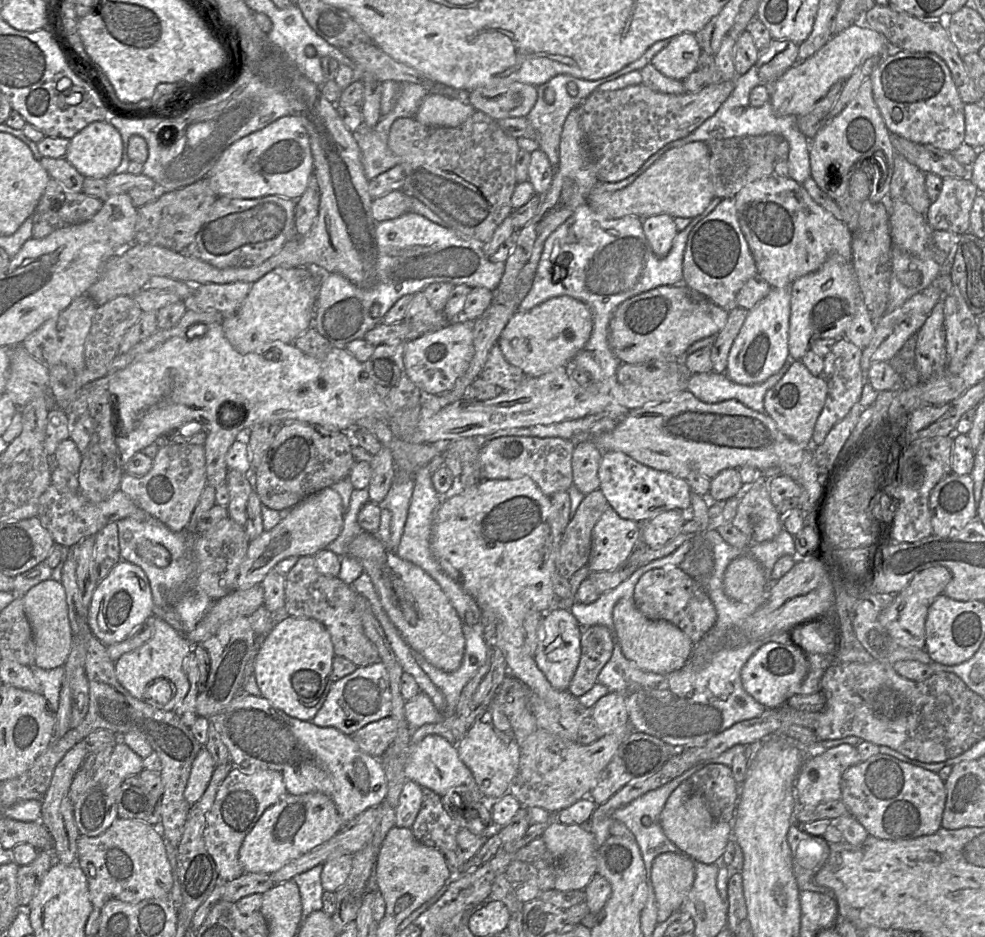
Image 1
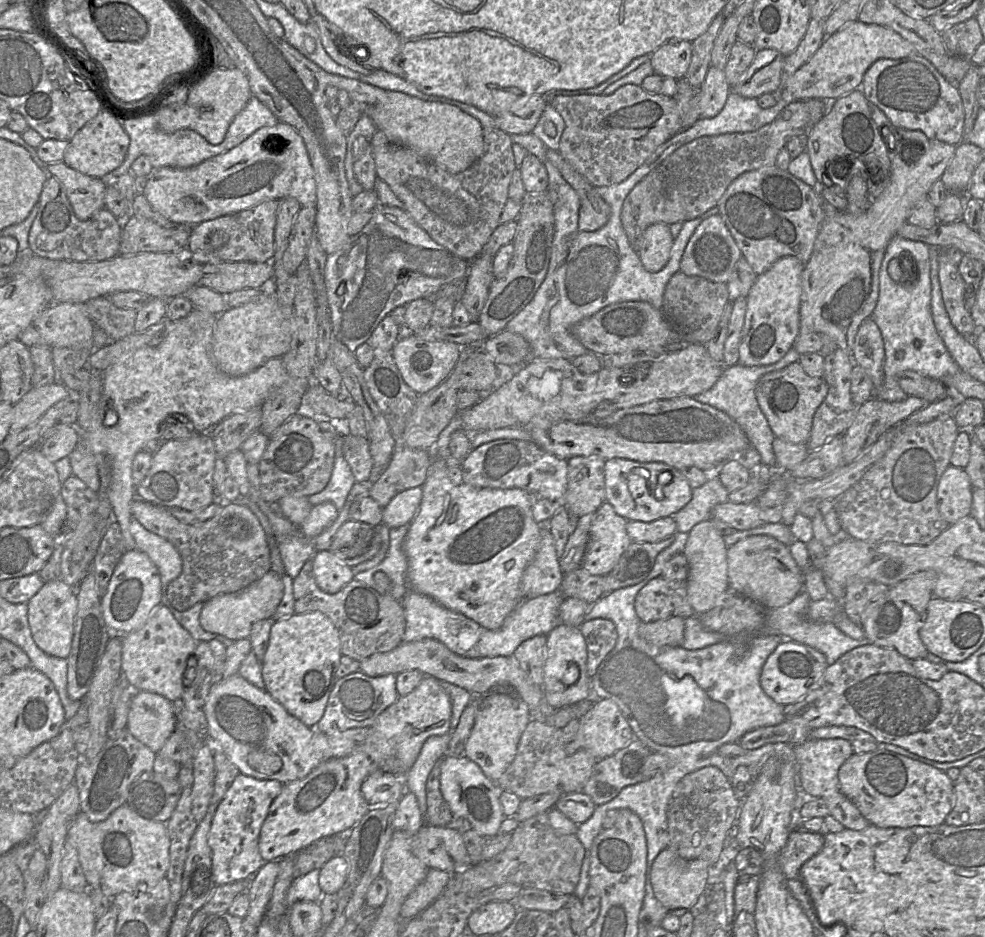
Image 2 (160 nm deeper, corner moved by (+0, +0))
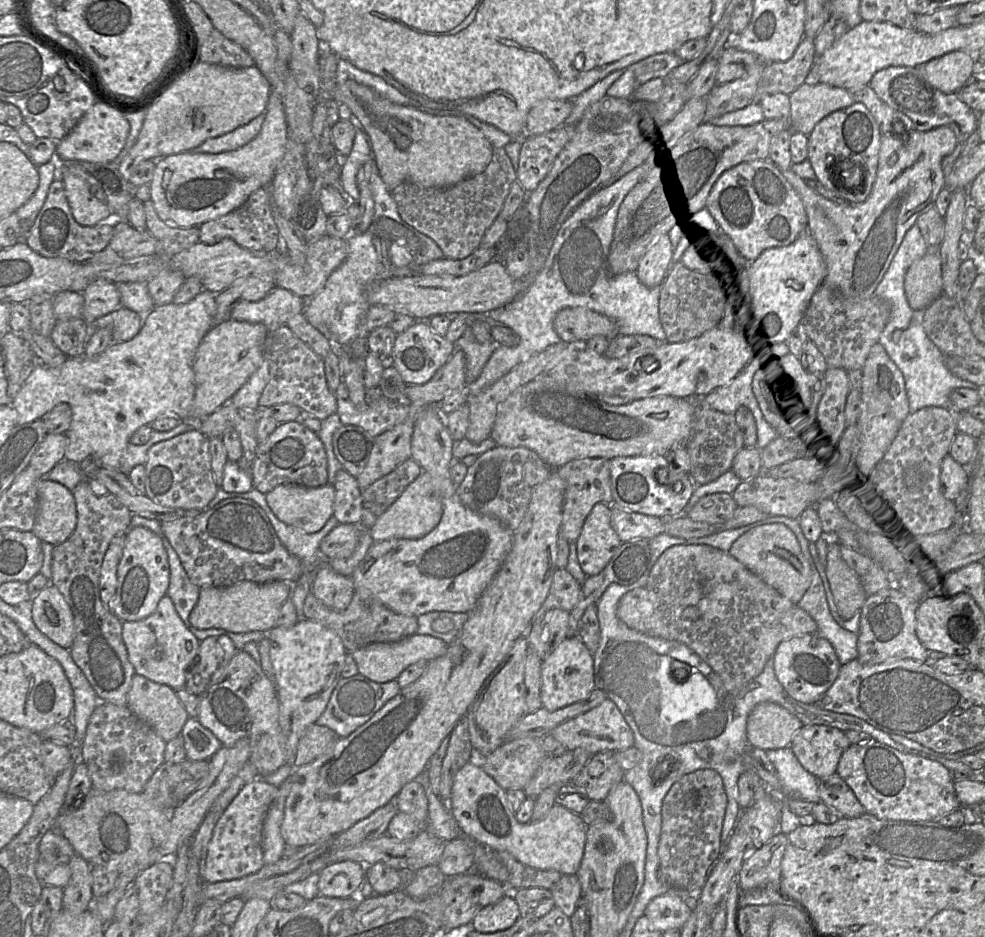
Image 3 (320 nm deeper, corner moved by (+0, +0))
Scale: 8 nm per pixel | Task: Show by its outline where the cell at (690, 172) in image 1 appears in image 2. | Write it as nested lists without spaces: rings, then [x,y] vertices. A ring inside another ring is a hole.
[[[548,148],[546,155],[580,198],[579,229],[596,231],[602,228],[610,218],[611,207],[597,192],[597,187],[578,173],[559,151]]]

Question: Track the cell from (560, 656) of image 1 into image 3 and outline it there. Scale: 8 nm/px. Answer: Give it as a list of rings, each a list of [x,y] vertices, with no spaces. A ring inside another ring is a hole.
[[[570,634],[542,661],[542,706],[556,711],[586,699],[594,688],[594,655],[577,634]]]

